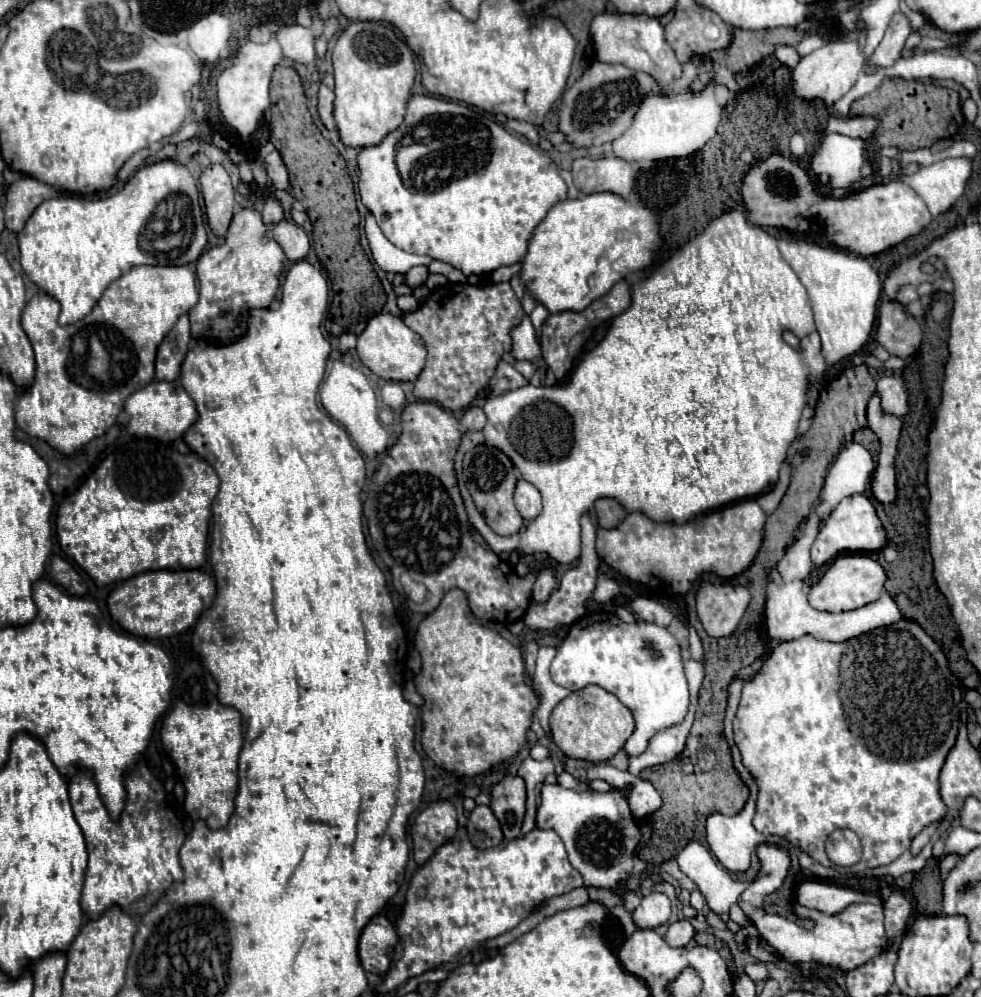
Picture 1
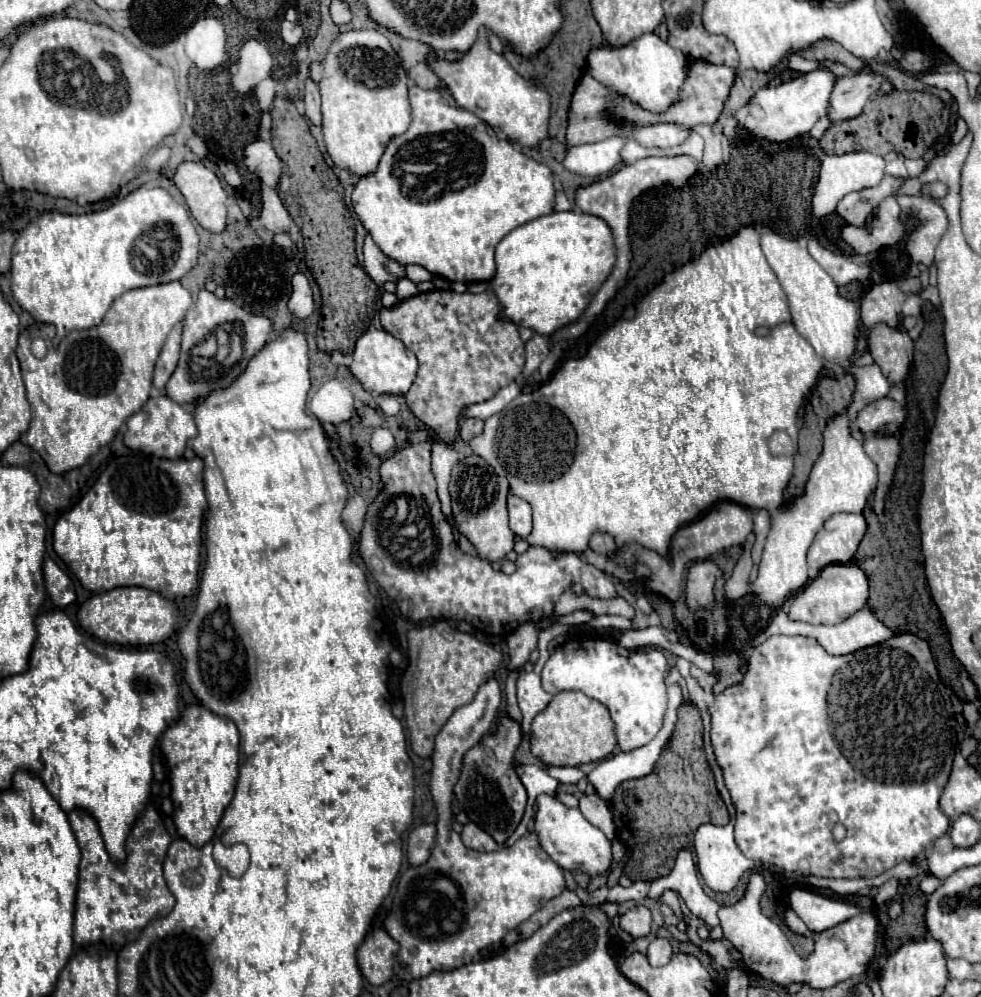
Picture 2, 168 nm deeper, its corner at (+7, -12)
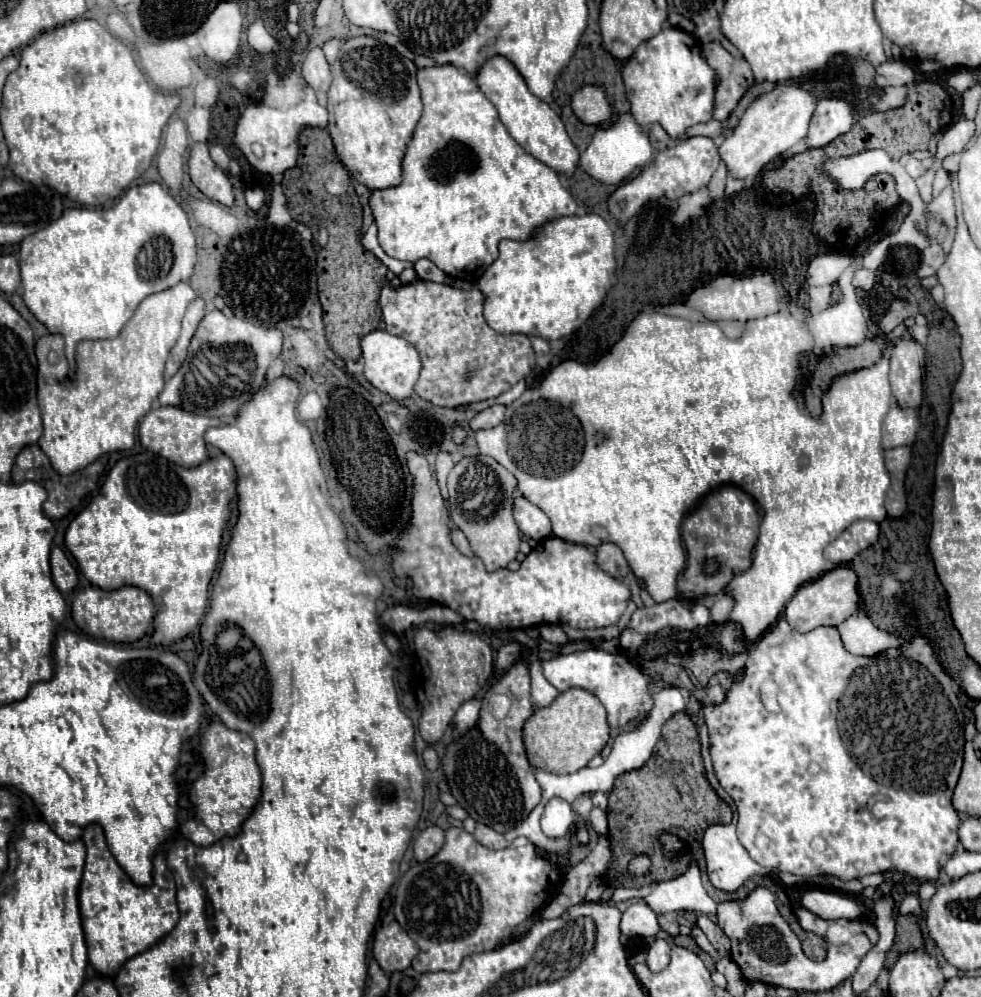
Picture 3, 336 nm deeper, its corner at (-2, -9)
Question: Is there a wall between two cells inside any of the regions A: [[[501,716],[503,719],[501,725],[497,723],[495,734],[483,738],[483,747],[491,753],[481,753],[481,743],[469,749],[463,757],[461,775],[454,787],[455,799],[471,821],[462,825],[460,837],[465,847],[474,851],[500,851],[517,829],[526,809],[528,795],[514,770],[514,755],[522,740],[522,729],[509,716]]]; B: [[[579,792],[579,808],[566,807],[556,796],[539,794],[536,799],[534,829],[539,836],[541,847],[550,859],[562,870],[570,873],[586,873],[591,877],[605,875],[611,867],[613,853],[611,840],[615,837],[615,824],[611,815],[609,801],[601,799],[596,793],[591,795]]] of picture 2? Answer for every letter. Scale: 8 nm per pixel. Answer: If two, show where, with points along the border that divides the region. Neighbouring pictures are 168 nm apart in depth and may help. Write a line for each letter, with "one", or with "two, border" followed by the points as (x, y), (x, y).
A: two, border (471, 822), (476, 823), (482, 828), (500, 847)
B: two, border (579, 808), (578, 810), (610, 840)

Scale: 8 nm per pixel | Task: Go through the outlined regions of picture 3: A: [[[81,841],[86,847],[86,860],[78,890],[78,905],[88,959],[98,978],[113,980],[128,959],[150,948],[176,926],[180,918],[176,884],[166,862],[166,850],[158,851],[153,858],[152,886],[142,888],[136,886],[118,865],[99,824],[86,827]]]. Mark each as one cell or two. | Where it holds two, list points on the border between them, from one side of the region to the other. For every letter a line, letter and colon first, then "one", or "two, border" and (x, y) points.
A: one

